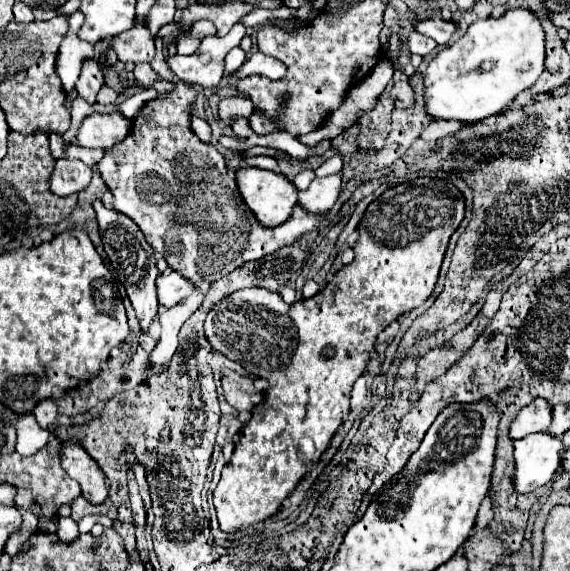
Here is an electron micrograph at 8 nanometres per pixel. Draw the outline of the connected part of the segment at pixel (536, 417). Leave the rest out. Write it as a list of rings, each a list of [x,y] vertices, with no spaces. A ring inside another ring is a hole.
[[[535,398],[529,406],[521,408],[509,426],[509,438],[517,440],[533,432],[545,432],[551,424],[551,408],[543,398]]]

